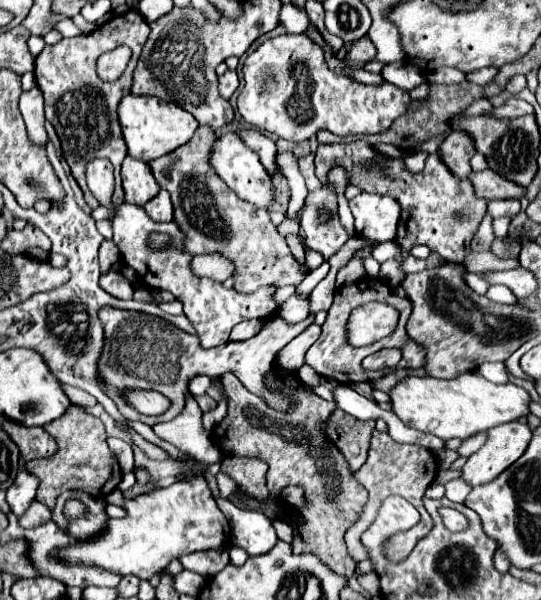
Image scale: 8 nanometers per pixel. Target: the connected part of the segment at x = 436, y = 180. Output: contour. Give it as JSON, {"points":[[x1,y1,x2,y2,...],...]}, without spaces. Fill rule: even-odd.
{"points":[[364,140,350,142,350,144,324,144,316,150,316,176,326,186,326,172,332,166,346,166,352,174,352,184,360,186,364,192,374,194,388,194,402,206,402,226,398,228,396,242,404,248,404,254,386,260,380,266,380,280,386,286,398,286,402,282,404,272,398,272,398,264,408,256,406,250,412,248,416,242,426,244,430,250,436,250,446,262,462,262,470,252,470,242,478,230,478,224,486,210,486,200,474,194,474,186,470,180,456,178,450,168,442,162,440,152,434,152,426,158,426,168,420,174,412,174,404,168,402,158,390,160,378,156,370,144],[348,152,352,156,348,156],[464,216,464,218,462,218]]}

